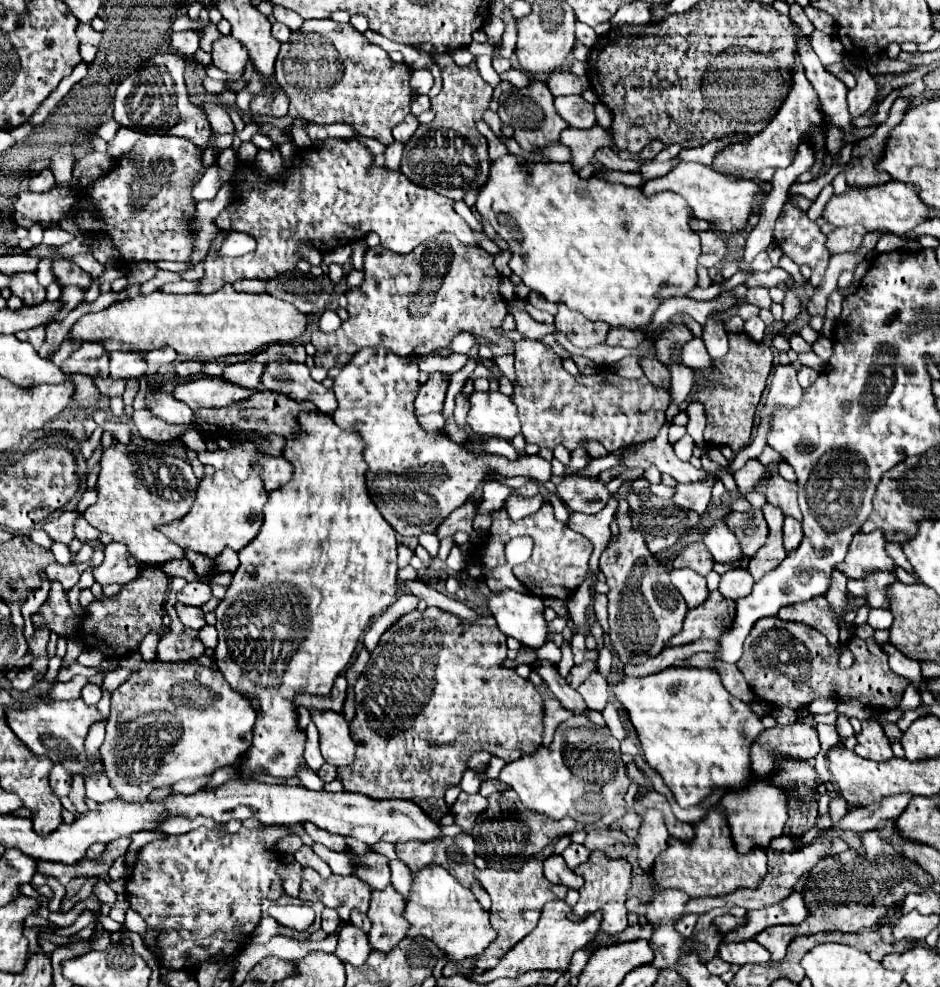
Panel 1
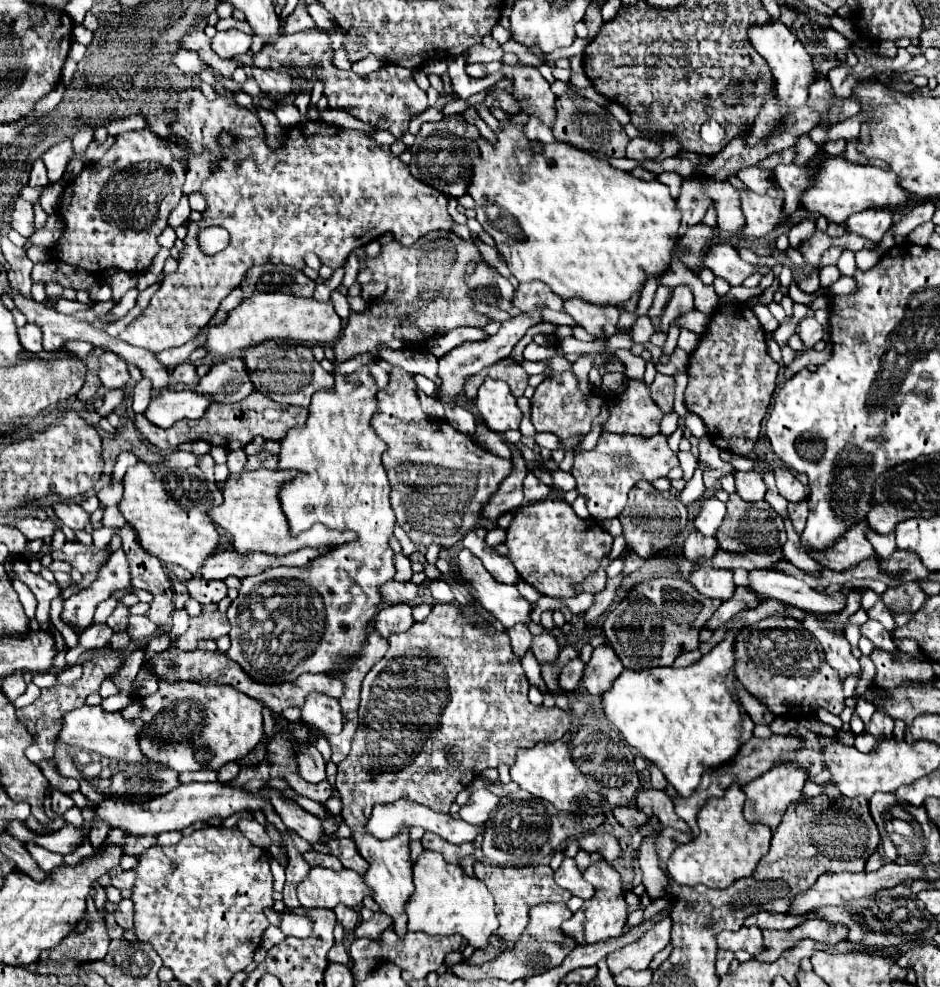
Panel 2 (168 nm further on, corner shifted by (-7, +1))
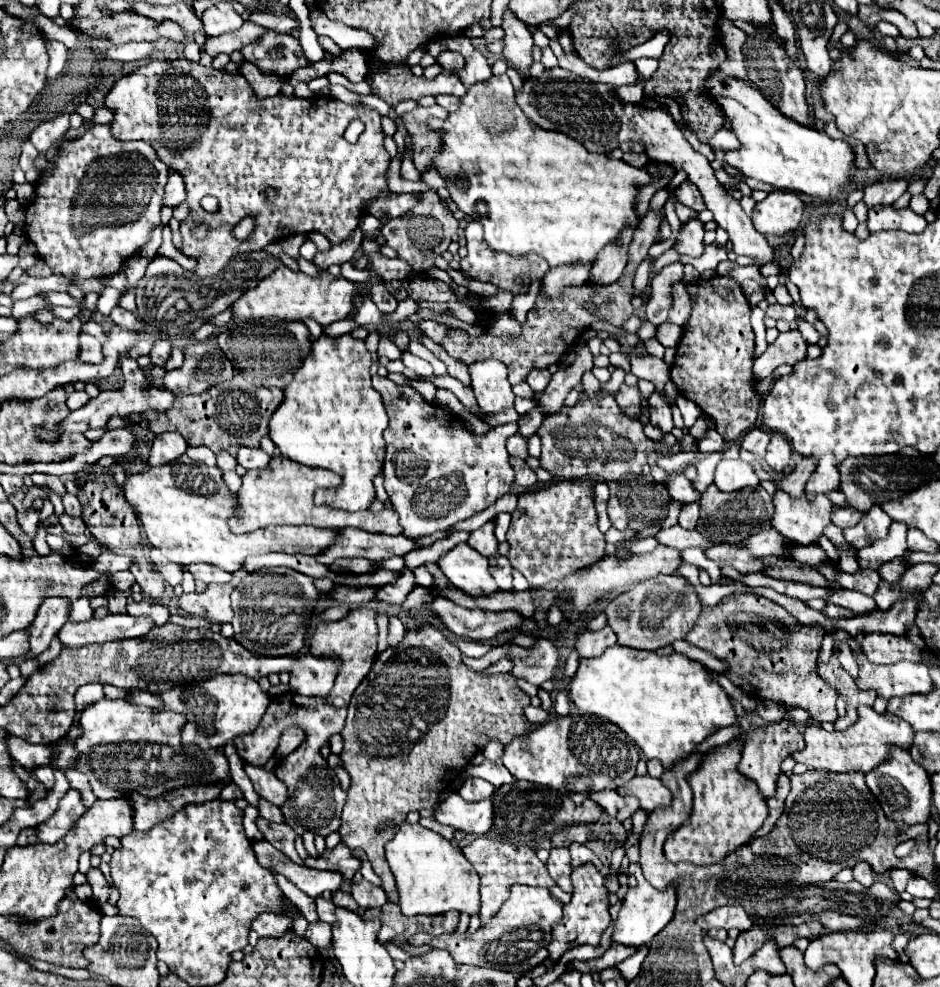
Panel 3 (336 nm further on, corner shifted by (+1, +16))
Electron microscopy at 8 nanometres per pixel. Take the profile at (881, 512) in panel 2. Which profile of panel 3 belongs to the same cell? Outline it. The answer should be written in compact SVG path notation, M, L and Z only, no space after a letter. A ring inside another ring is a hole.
M842 482L840 490L846 494L848 504L860 512L868 512L876 502L872 498L872 494L868 494L866 490L862 490L856 482Z

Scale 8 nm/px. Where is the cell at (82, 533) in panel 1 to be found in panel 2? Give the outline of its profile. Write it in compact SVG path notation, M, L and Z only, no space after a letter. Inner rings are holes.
M58 503L58 507L54 507L54 511L56 511L58 519L74 531L84 529L90 521L90 515L78 503Z

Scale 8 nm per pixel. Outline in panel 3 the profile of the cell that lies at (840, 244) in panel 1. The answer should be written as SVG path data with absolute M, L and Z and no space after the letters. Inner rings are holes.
M892 180L892 182L878 182L864 188L864 204L872 210L876 206L888 206L894 200L898 200L906 192L908 182L904 180Z

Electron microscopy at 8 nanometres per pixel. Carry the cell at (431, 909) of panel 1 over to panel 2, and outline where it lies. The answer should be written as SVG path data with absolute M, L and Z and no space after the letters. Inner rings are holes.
M422 851L412 867L416 891L406 905L408 931L424 931L428 935L460 933L472 947L484 947L488 937L498 929L494 899L488 887L480 879L468 877L458 863L444 861L442 853L436 851Z

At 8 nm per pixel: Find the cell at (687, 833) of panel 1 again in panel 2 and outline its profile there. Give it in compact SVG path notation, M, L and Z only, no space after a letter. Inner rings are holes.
M644 789L644 791L640 791L638 797L636 797L636 805L638 805L638 807L650 807L664 827L676 827L676 829L680 829L680 831L690 831L688 825L686 825L686 821L680 819L680 817L674 813L674 803L672 803L672 799L666 795L666 791Z

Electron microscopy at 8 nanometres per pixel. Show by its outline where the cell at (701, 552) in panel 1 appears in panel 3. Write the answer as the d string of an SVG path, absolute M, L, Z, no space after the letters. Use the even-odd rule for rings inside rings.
M684 504L682 510L680 510L680 518L678 518L678 524L686 530L696 530L698 526L698 520L700 520L700 514L698 514L700 506L698 504Z

